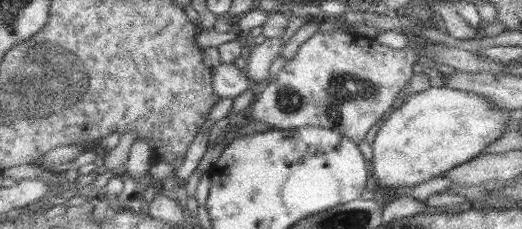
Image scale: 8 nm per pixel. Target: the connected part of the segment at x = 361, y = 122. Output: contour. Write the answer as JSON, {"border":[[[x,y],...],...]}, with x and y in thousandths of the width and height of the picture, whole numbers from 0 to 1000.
{"border":[[[649,131],[605,144],[590,179],[584,179],[559,262],[550,262],[540,310],[531,314],[527,358],[515,367],[492,410],[485,441],[481,524],[511,537],[525,568],[552,568],[569,555],[619,555],[649,576],[653,590],[676,611],[682,629],[701,616],[699,598],[707,563],[739,507],[749,480],[764,406],[778,380],[791,332],[791,288],[803,275],[803,245],[810,236],[845,275],[868,293],[868,301],[902,319],[948,319],[964,323],[967,279],[952,271],[914,227],[893,223],[883,205],[852,201],[818,183],[807,231],[793,223],[791,192],[768,218],[753,218],[728,197],[718,166],[699,166],[693,153],[653,144]]]}

